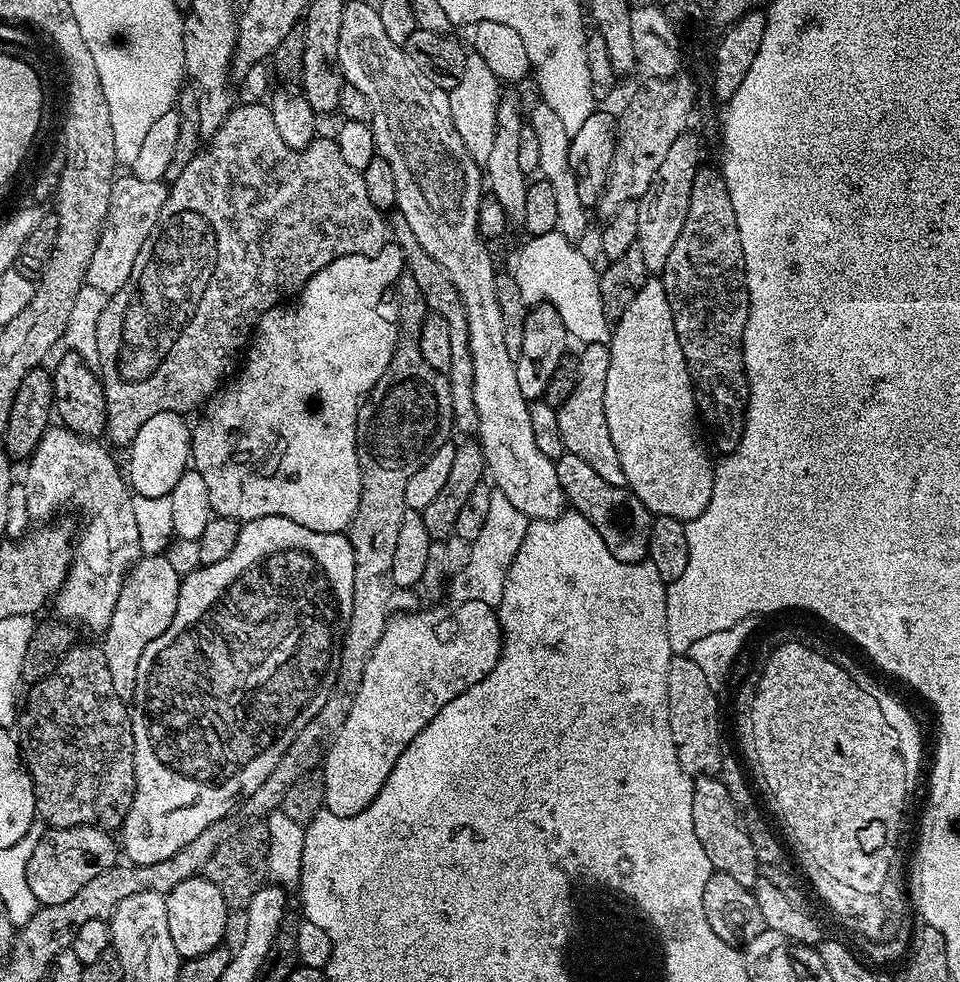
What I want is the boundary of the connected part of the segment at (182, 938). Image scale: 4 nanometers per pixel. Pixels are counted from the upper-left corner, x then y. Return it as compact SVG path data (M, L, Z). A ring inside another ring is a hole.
M203 875L191 876L186 882L178 882L178 886L174 886L174 890L170 890L166 897L167 923L170 926L171 941L174 942L174 947L181 958L184 960L198 958L200 954L206 954L225 943L224 931L228 928L230 909L222 898L222 890L218 890L214 882L204 879Z

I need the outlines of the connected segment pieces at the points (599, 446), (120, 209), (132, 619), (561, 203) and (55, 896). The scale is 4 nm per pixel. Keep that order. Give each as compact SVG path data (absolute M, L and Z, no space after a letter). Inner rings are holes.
M585 344L578 352L578 386L570 393L570 398L560 408L558 414L558 431L562 434L564 450L582 458L598 478L610 482L610 486L628 488L626 474L622 471L622 462L618 459L618 450L614 450L614 438L610 438L610 426L606 426L606 373L610 371L610 350L608 344Z
M131 174L117 175L110 190L110 206L100 227L100 237L94 246L94 258L88 267L87 287L96 292L115 294L119 288L126 286L130 274L134 270L134 258L138 258L138 250L150 238L158 218L162 214L162 206L166 206L169 185L164 180L146 182Z
M161 554L141 555L124 580L114 614L110 618L110 626L102 634L102 647L106 654L106 666L110 666L114 691L125 702L131 701L136 692L138 658L142 658L142 650L146 650L146 646L150 646L150 642L154 642L154 638L158 638L168 629L170 622L174 622L181 579L181 573L174 570L167 555Z
M537 103L537 108L530 112L530 127L538 138L538 162L540 163L539 175L554 186L554 195L558 201L558 222L556 231L561 232L572 245L575 245L582 255L596 258L601 255L599 227L592 228L592 220L588 217L589 209L578 198L578 182L574 182L574 170L570 166L570 142L572 137L570 129L562 126L562 118L550 110L546 103Z
M72 826L70 828L48 828L41 835L30 862L26 862L26 882L34 893L37 905L57 904L74 898L86 882L98 878L102 870L110 870L118 863L118 844L112 841L111 831L94 826Z

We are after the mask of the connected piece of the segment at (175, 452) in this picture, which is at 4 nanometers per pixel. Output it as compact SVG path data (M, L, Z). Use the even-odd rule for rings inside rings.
M163 412L142 422L142 430L138 430L134 442L126 452L126 480L135 495L162 498L171 496L174 486L178 486L178 478L182 478L189 467L192 450L190 424L184 420L187 419L181 413Z

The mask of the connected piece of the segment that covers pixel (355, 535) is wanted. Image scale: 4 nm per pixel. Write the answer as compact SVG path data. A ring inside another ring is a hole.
M410 274L400 277L398 285L398 319L396 322L396 345L390 358L390 366L378 378L378 382L368 393L368 399L360 405L360 413L356 419L356 453L360 463L360 501L351 524L346 529L350 546L354 550L354 606L348 619L348 628L344 631L344 643L340 645L340 669L336 675L336 685L330 698L322 701L320 709L294 734L294 742L286 746L286 754L278 758L278 766L270 770L270 778L254 790L243 801L244 812L248 818L264 818L267 812L281 807L284 795L294 782L302 779L307 772L317 771L327 753L328 747L334 742L338 730L342 730L342 722L346 722L346 714L350 714L350 706L354 706L354 698L362 686L362 674L366 670L366 662L374 650L374 646L382 638L384 628L390 619L392 608L392 571L394 570L394 550L398 550L398 530L402 530L402 518L408 508L406 502L406 486L410 486L410 478L426 466L434 453L453 435L452 403L450 402L450 386L445 373L434 370L426 358L422 358L422 322L428 317L428 303L418 282Z

